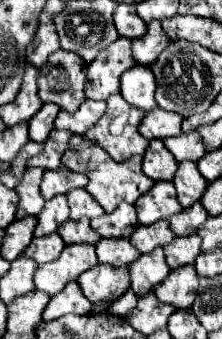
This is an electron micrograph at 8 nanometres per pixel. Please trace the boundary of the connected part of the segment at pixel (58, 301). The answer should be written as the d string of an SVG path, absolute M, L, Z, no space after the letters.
M76 281L68 283L62 293L54 295L42 313L42 321L52 321L62 315L88 315L92 311L92 303L84 297L80 285Z

